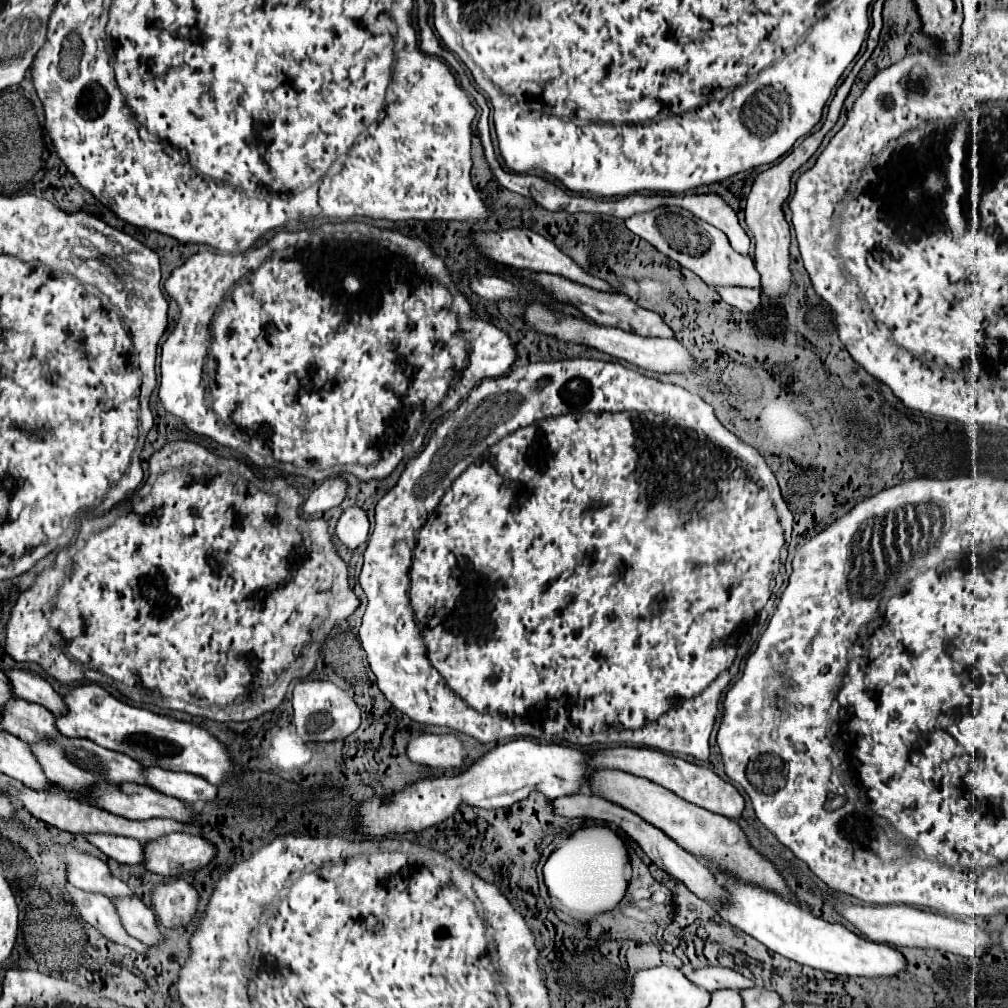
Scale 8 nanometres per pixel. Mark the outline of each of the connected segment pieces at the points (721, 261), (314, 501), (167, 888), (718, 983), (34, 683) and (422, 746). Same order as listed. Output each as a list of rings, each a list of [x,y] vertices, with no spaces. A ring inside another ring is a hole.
[[[655,208],[651,212],[643,212],[625,220],[625,226],[637,234],[639,238],[647,240],[659,252],[669,256],[671,260],[679,262],[683,268],[695,272],[707,286],[745,286],[745,288],[759,288],[759,272],[753,266],[751,256],[741,256],[733,252],[723,232],[715,226],[695,218],[691,212],[683,208]]]
[[[329,478],[309,494],[309,498],[303,504],[303,512],[305,514],[327,512],[337,504],[341,504],[341,500],[345,498],[345,492],[347,492],[347,484],[343,478]]]
[[[169,878],[169,882],[163,882],[163,884],[157,884],[151,888],[151,910],[155,912],[157,922],[165,928],[187,926],[197,910],[197,900],[199,900],[197,890],[181,878]]]
[[[707,966],[701,970],[695,970],[689,974],[689,980],[693,980],[695,984],[699,984],[701,988],[705,988],[707,992],[717,992],[723,988],[731,988],[731,990],[745,990],[745,988],[753,988],[753,980],[745,978],[743,974],[731,970],[731,968],[723,968],[723,966]]]
[[[7,668],[3,672],[9,678],[11,690],[13,690],[13,694],[17,698],[23,698],[23,700],[41,704],[47,710],[51,710],[53,714],[65,712],[65,704],[61,704],[61,696],[39,674],[35,674],[31,670],[17,670],[17,668],[13,668],[13,670]]]
[[[419,734],[407,744],[407,756],[415,764],[429,768],[463,768],[467,764],[467,748],[455,734]]]

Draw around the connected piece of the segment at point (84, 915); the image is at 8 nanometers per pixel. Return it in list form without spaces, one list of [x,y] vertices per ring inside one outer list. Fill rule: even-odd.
[[[65,884],[65,892],[71,898],[71,904],[75,906],[75,910],[79,912],[83,922],[91,924],[93,928],[97,928],[103,936],[107,936],[113,942],[125,944],[137,952],[145,950],[145,944],[131,938],[121,928],[117,912],[107,896],[101,896],[97,892],[81,892],[81,888],[73,888],[71,884]]]

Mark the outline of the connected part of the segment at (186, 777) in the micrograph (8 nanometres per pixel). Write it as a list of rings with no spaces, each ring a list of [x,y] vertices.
[[[161,766],[143,768],[143,780],[149,788],[153,788],[165,796],[179,798],[189,804],[211,802],[217,796],[217,786],[209,784],[205,778],[201,778],[197,774],[165,770]]]

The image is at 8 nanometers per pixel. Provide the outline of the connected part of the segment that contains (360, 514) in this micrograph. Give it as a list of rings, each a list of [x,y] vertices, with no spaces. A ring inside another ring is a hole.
[[[357,506],[345,510],[335,526],[335,538],[347,548],[355,550],[367,540],[367,536],[369,536],[369,520],[365,510]]]

